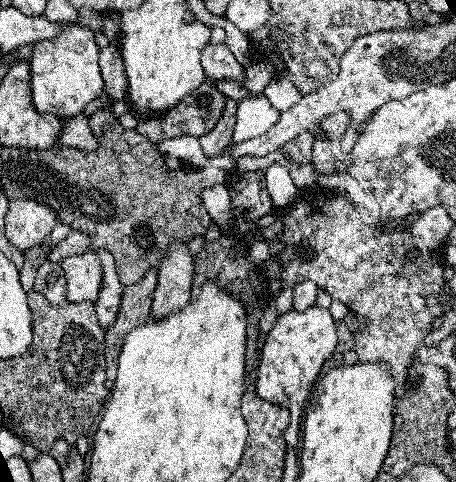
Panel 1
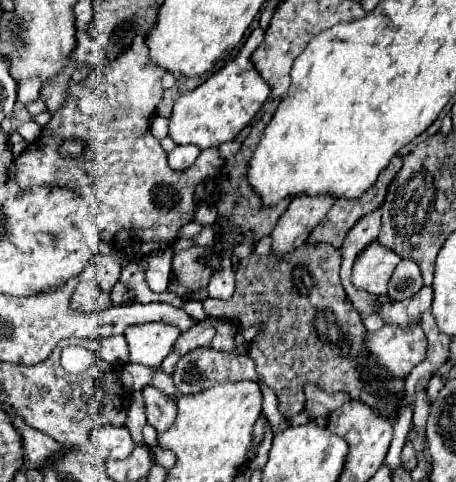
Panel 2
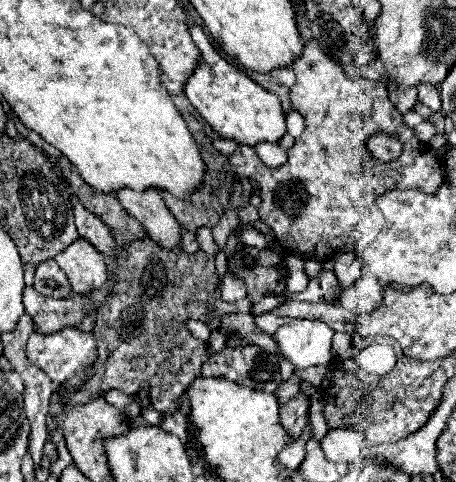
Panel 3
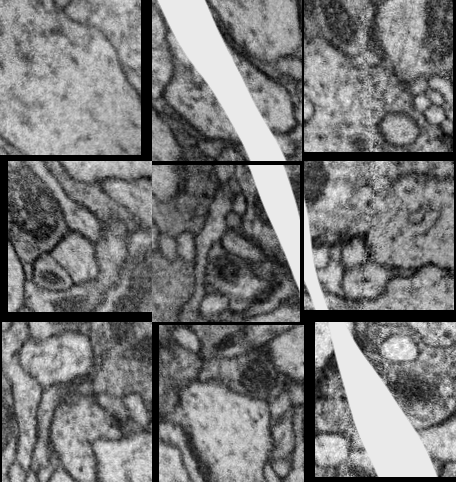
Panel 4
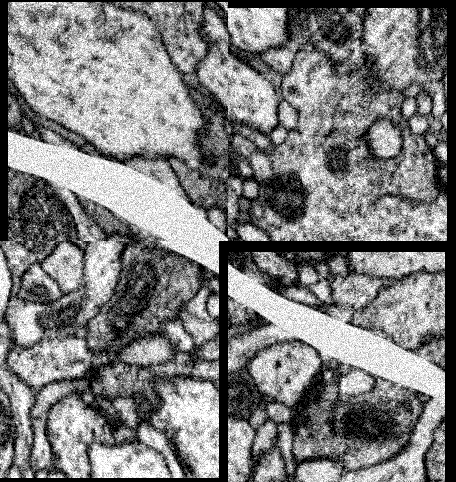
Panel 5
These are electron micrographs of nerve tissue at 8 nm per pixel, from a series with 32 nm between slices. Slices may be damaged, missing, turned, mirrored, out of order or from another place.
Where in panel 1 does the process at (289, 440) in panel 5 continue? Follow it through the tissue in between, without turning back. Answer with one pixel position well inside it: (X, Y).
(216, 0)

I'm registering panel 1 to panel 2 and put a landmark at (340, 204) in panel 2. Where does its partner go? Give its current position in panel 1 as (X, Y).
(143, 323)

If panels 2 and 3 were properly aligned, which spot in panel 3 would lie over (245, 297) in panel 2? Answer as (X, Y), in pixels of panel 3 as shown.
(210, 297)

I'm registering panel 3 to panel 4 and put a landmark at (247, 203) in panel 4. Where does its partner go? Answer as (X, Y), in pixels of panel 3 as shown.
(264, 194)

